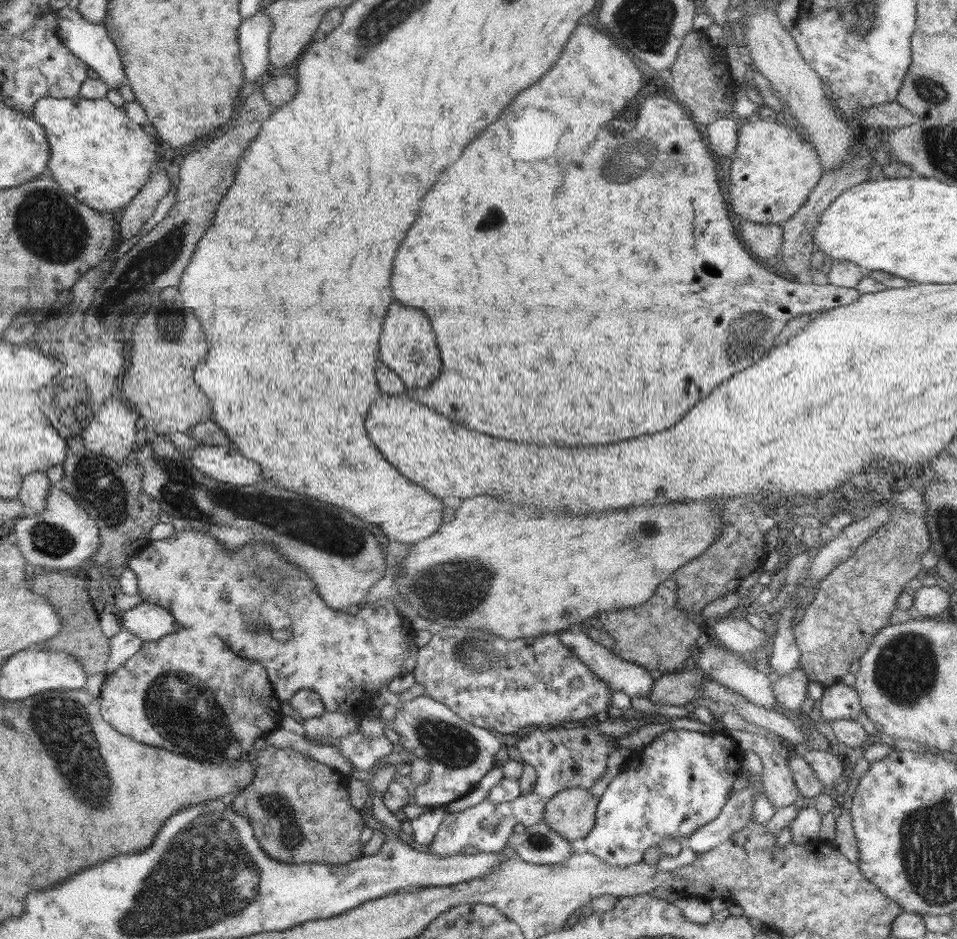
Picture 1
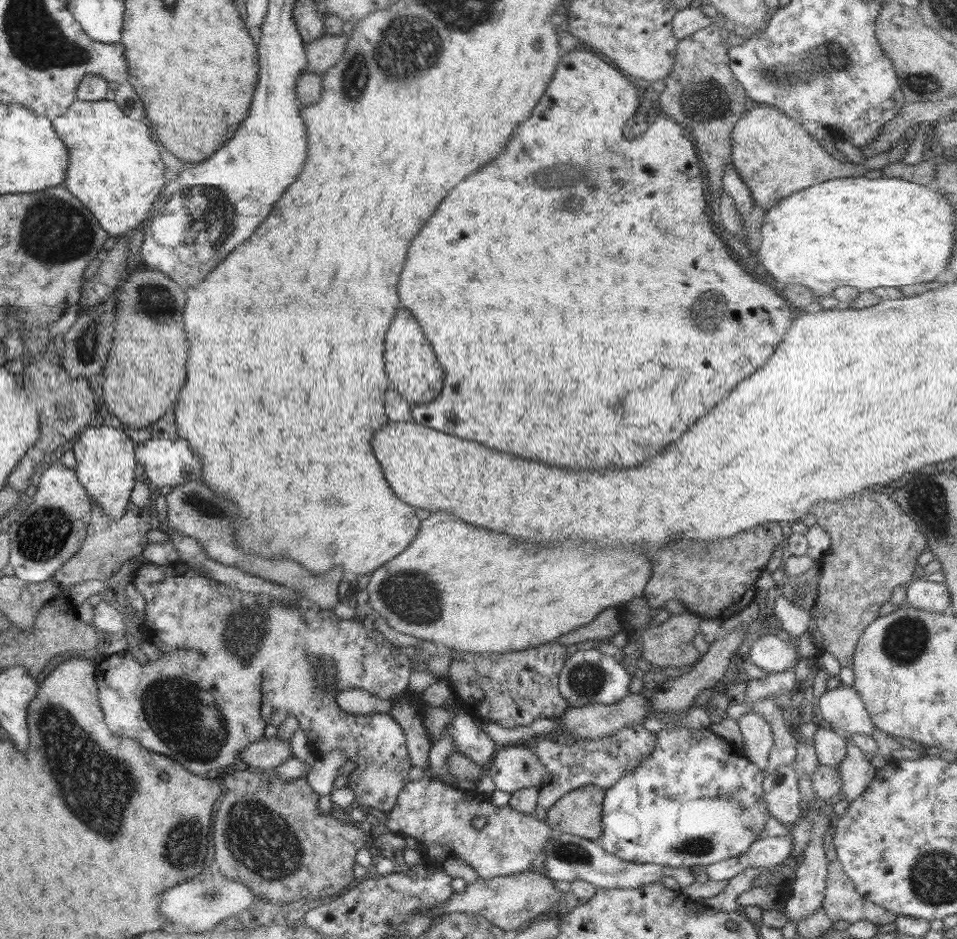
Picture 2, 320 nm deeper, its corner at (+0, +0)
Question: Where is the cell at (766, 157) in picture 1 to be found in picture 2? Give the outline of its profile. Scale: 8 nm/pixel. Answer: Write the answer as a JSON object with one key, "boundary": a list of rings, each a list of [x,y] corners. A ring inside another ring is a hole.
{"boundary":[[[764,104],[747,110],[743,117],[736,122],[731,132],[731,162],[750,190],[755,205],[760,206],[764,211],[778,204],[780,199],[789,197],[790,194],[798,192],[798,190],[835,178],[857,177],[867,172],[863,163],[857,165],[834,159],[828,151],[822,148],[821,144],[810,138],[810,134],[802,128],[800,122],[792,120],[780,109]]]}

